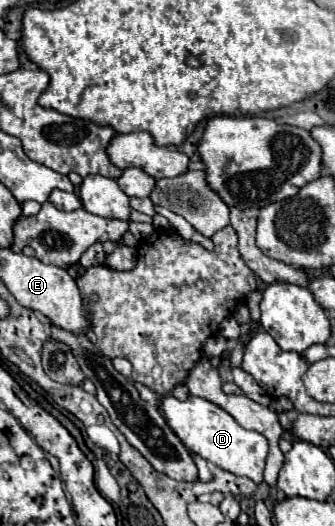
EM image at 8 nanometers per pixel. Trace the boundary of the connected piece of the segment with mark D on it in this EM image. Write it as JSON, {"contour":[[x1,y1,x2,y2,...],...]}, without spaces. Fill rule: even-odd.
{"contour":[[164,396,160,400,160,412,166,418,166,424,172,428,172,432,184,442,184,446,202,456,204,460,216,464,222,470,228,470,236,476,248,476,256,484,262,482,264,474,264,462,268,456,268,440,254,430,242,428,228,412,224,412,220,406,198,398,188,396,186,400,178,400,172,396]]}

